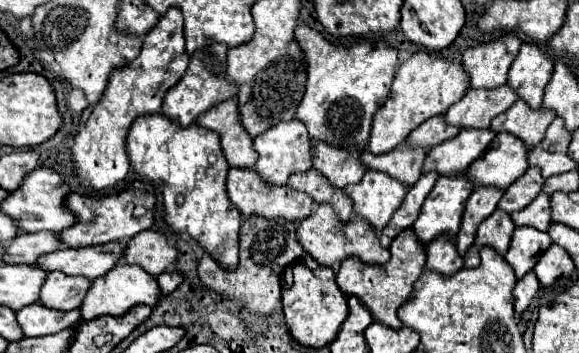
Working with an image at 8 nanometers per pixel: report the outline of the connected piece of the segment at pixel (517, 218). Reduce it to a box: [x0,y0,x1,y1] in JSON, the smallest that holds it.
[511,193,551,231]

